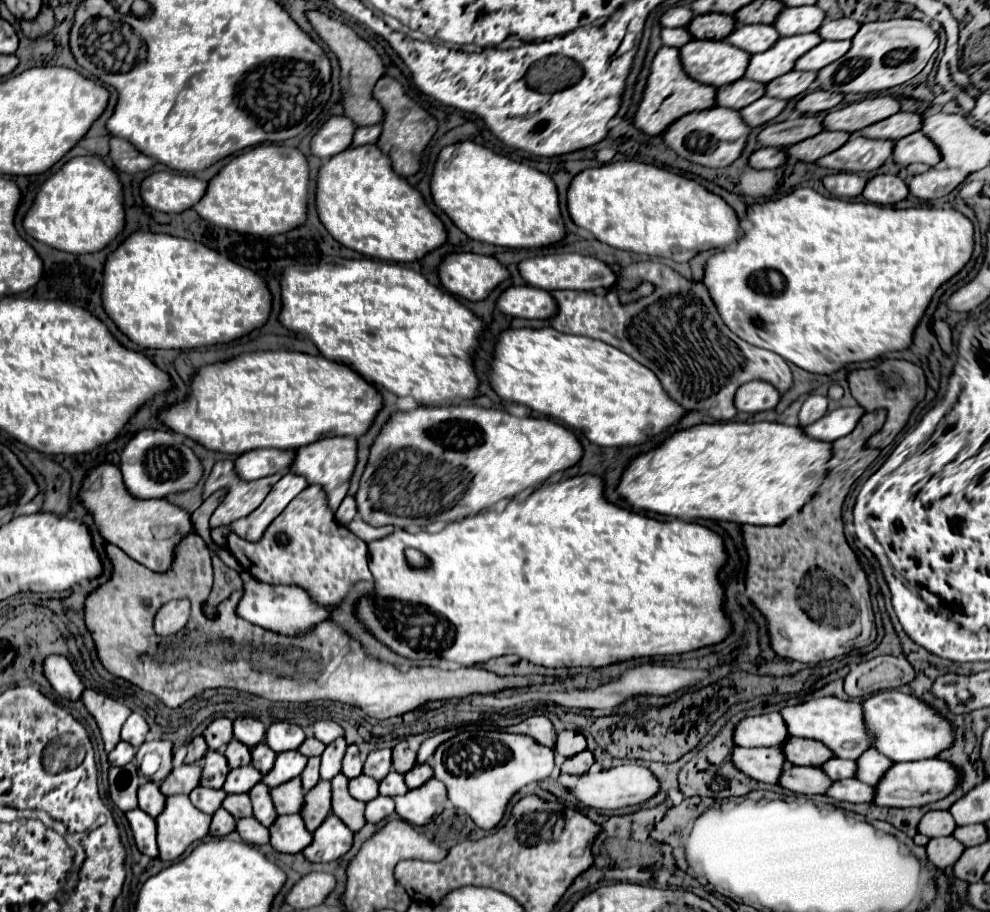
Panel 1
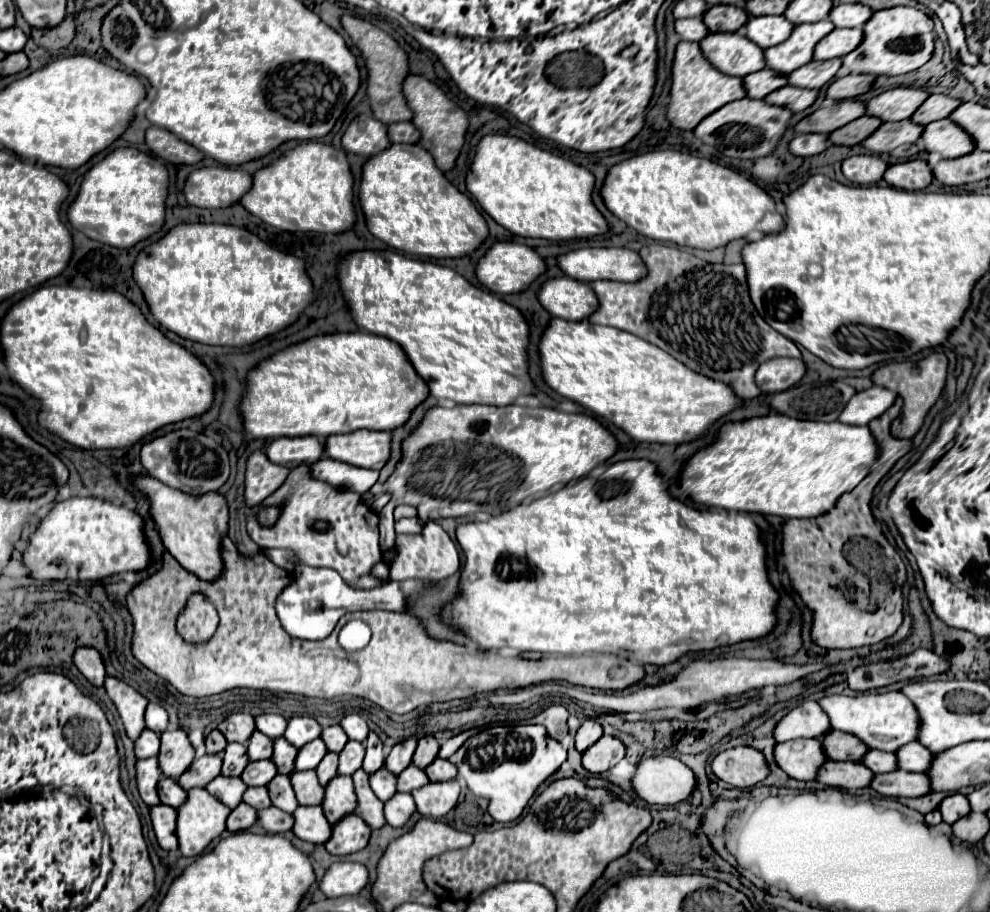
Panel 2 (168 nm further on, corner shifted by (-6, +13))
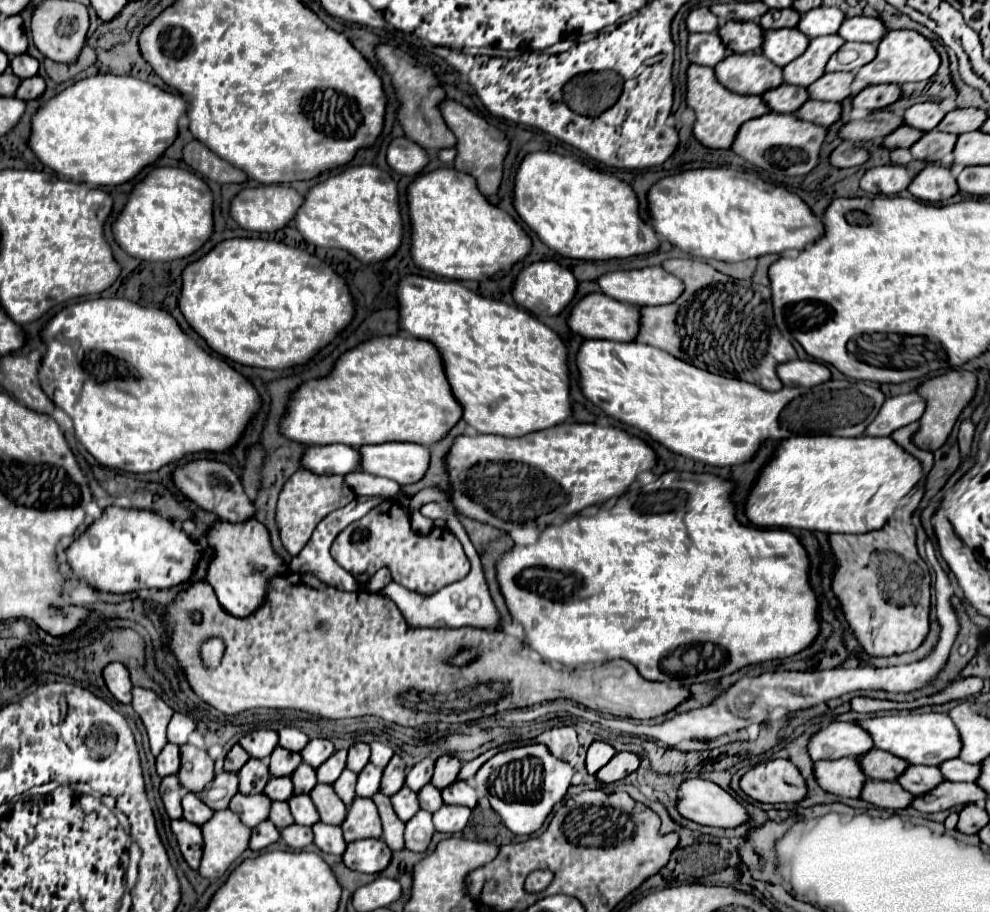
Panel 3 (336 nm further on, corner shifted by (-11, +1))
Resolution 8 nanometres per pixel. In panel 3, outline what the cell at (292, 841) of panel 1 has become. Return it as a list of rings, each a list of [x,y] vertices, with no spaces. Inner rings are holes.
[[[315,824],[315,844],[321,848],[321,852],[329,854],[343,854],[347,848],[347,842],[343,840],[341,826],[329,826],[329,824]]]

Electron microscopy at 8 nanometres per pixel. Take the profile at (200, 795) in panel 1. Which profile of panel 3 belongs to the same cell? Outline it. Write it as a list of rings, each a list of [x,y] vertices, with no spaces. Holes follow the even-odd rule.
[[[237,794],[235,800],[231,800],[231,810],[235,814],[239,814],[239,818],[243,820],[245,826],[249,828],[255,828],[257,824],[265,822],[269,818],[269,812],[271,812],[271,798],[265,796],[265,794],[259,794],[259,796],[243,796],[243,794]]]

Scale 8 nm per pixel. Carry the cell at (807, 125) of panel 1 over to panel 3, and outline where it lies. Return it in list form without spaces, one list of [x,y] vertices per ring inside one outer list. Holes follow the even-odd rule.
[[[877,110],[867,116],[867,120],[851,120],[847,126],[841,130],[841,138],[851,140],[851,142],[867,142],[867,140],[881,140],[895,132],[899,126],[903,126],[903,118],[887,112],[887,110]]]

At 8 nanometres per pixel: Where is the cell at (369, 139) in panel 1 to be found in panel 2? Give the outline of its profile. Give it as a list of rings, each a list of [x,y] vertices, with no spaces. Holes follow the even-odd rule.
[[[394,122],[394,124],[388,124],[388,138],[390,138],[390,142],[416,144],[418,130],[410,122]]]

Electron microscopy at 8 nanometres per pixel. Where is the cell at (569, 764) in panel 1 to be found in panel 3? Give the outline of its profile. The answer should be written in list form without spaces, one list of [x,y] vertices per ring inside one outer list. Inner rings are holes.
[[[619,752],[611,758],[609,764],[605,764],[603,770],[597,772],[597,780],[599,782],[617,782],[627,778],[631,772],[635,772],[639,768],[639,756],[633,752]]]

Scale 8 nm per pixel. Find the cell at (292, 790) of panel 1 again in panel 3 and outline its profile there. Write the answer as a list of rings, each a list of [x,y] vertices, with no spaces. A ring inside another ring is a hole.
[[[317,784],[315,792],[311,792],[311,798],[315,800],[315,806],[319,808],[321,822],[341,824],[345,820],[347,806],[343,804],[343,800],[339,800],[339,796],[329,784]]]

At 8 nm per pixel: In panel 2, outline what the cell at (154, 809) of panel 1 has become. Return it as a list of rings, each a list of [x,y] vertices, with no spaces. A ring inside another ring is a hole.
[[[162,778],[158,782],[158,796],[162,804],[168,804],[172,808],[178,808],[178,804],[182,804],[182,800],[186,800],[186,790],[178,786],[176,780],[172,778]]]

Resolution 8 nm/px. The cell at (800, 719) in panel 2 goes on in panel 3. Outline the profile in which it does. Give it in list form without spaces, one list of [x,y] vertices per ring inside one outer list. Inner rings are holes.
[[[831,722],[809,742],[813,760],[839,760],[843,756],[861,758],[873,748],[871,734],[849,722]]]

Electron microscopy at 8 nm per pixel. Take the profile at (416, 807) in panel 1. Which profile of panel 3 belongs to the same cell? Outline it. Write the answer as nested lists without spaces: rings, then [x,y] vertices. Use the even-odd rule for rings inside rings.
[[[447,806],[441,808],[439,812],[433,814],[433,824],[437,828],[437,832],[443,834],[455,834],[461,832],[465,828],[465,824],[469,822],[471,810],[465,806]]]

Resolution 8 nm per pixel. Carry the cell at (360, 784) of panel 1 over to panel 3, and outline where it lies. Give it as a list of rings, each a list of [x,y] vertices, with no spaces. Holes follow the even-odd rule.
[[[403,788],[403,792],[395,794],[391,798],[391,802],[393,802],[397,816],[403,822],[409,822],[411,816],[415,816],[415,812],[419,812],[419,796],[417,796],[417,792],[411,792],[409,788]]]

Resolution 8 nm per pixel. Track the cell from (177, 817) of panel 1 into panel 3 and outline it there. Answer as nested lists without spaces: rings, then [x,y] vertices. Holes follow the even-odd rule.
[[[219,810],[201,830],[205,846],[199,874],[205,878],[221,878],[249,848],[251,828],[247,828],[233,810]]]

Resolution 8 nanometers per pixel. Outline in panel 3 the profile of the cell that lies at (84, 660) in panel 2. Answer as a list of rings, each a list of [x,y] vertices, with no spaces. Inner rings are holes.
[[[113,662],[109,664],[105,670],[103,670],[103,676],[105,676],[105,684],[109,688],[109,692],[123,704],[131,704],[131,678],[129,678],[129,670],[119,664],[119,662]]]

